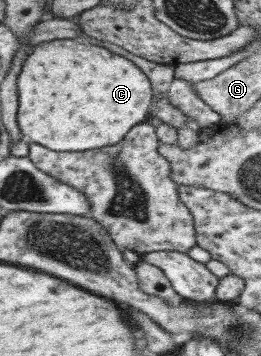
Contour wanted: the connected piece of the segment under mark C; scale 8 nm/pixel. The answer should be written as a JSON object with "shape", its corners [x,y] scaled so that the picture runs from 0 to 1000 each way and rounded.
{"shape":[[[234,110],[149,121],[88,171],[65,216],[65,346],[73,368],[126,402],[215,427],[326,424],[441,407],[471,379],[559,337],[571,317],[579,242],[563,213],[490,163],[387,138],[387,129],[310,126],[295,110]]]}

